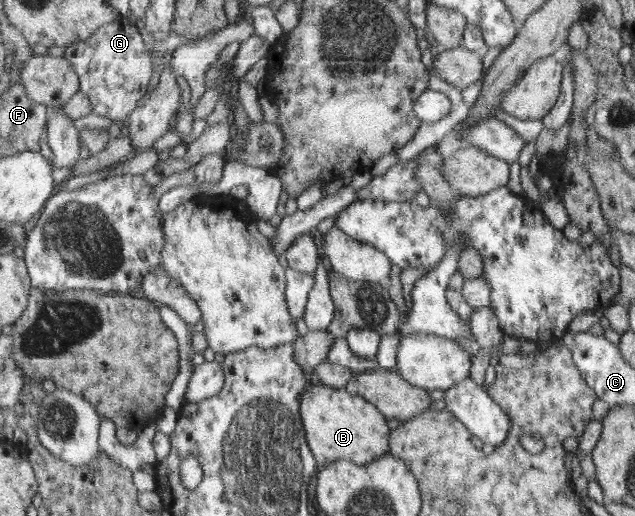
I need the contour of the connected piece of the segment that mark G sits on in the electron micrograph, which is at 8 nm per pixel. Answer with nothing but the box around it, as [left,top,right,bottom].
[64,16,154,125]

